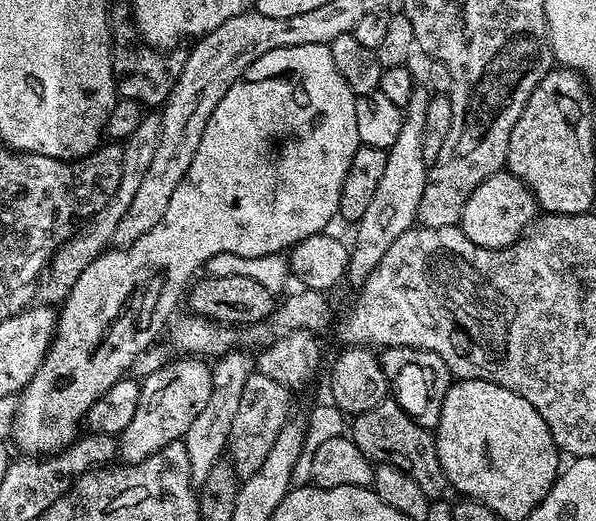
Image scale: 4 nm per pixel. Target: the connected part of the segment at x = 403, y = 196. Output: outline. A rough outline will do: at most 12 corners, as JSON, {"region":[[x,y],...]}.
{"region":[[427,86],[403,108],[386,170],[355,224],[347,282],[362,285],[417,222]]}

